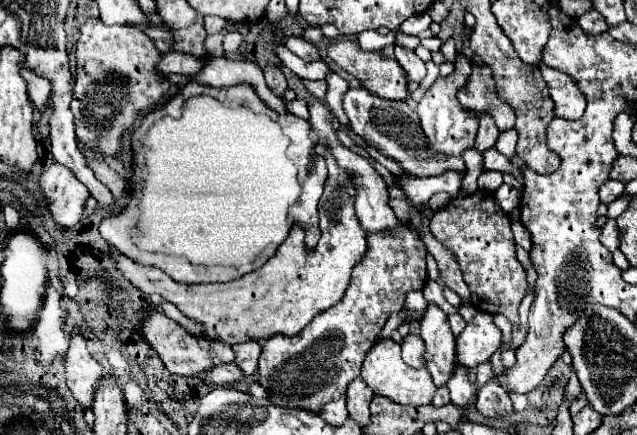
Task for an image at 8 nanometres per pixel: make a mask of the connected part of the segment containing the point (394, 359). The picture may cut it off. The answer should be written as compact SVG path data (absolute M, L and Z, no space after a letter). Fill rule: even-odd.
M380 338L370 348L370 352L366 354L362 362L360 378L376 396L386 396L392 402L402 404L402 406L426 406L432 402L432 396L436 392L434 382L430 380L430 374L424 368L410 368L408 364L404 364L400 356L400 344L394 342L392 338ZM374 348L378 350L374 352Z

